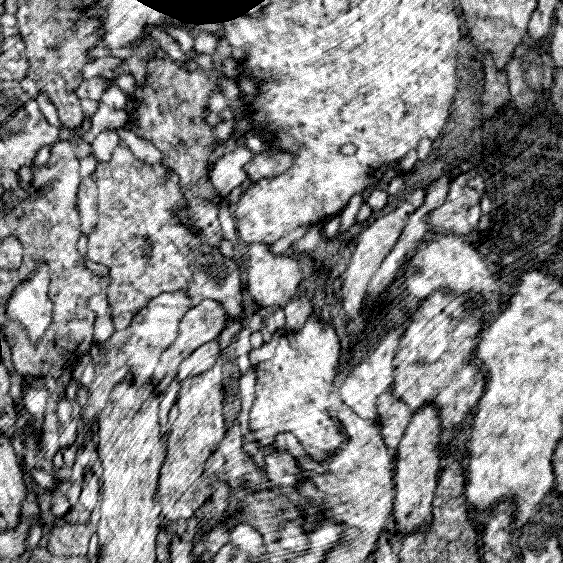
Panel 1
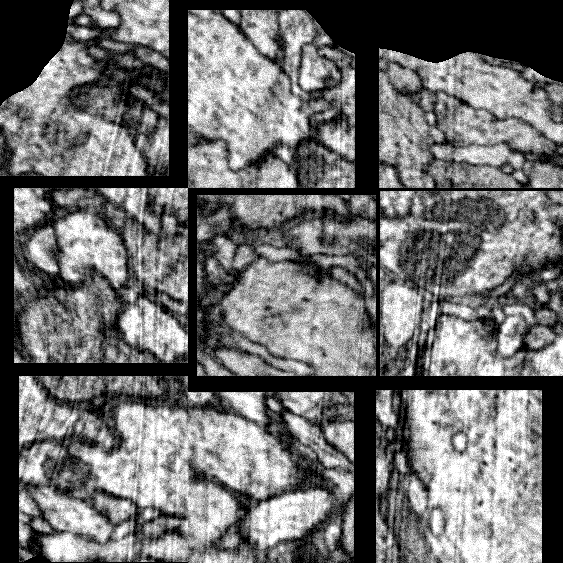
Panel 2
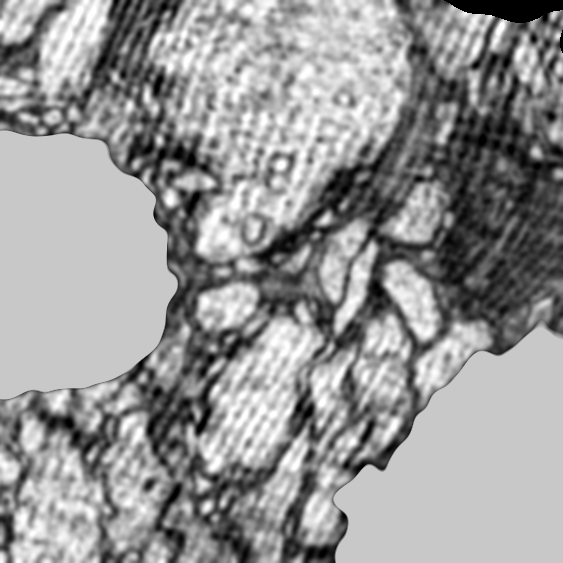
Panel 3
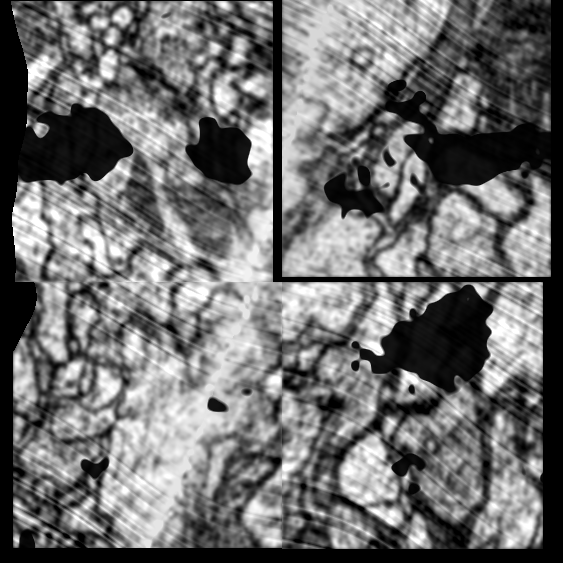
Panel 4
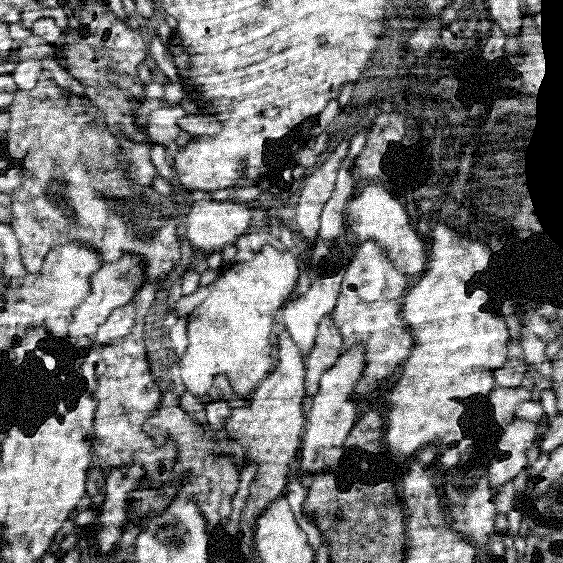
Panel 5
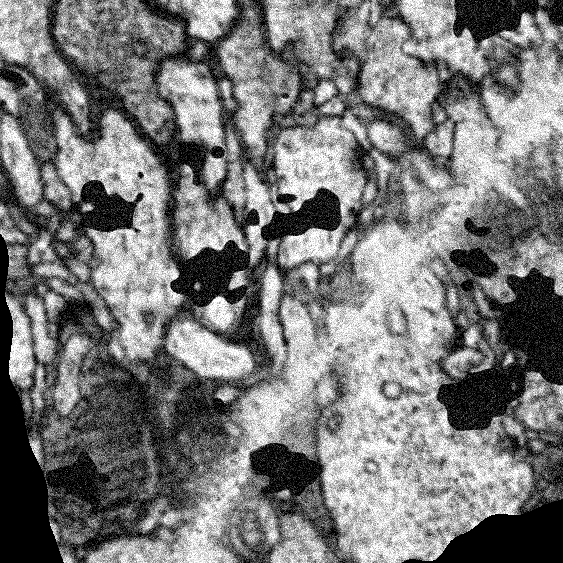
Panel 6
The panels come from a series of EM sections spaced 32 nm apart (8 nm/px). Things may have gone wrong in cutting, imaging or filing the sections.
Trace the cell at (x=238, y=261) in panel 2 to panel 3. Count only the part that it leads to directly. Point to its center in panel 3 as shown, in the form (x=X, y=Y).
(x=203, y=486)

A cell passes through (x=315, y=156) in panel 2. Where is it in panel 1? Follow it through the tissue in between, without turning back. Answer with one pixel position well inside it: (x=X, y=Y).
(x=204, y=322)

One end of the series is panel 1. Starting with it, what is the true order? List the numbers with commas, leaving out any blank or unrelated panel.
1, 5, 4, 3, 6, 2

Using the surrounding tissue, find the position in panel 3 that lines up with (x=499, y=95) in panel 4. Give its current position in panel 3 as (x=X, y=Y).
(x=468, y=210)

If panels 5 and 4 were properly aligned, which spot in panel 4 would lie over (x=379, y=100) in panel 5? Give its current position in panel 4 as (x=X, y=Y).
(x=456, y=57)

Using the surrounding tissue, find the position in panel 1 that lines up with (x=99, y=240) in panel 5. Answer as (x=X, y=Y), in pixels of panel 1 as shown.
(x=184, y=291)

